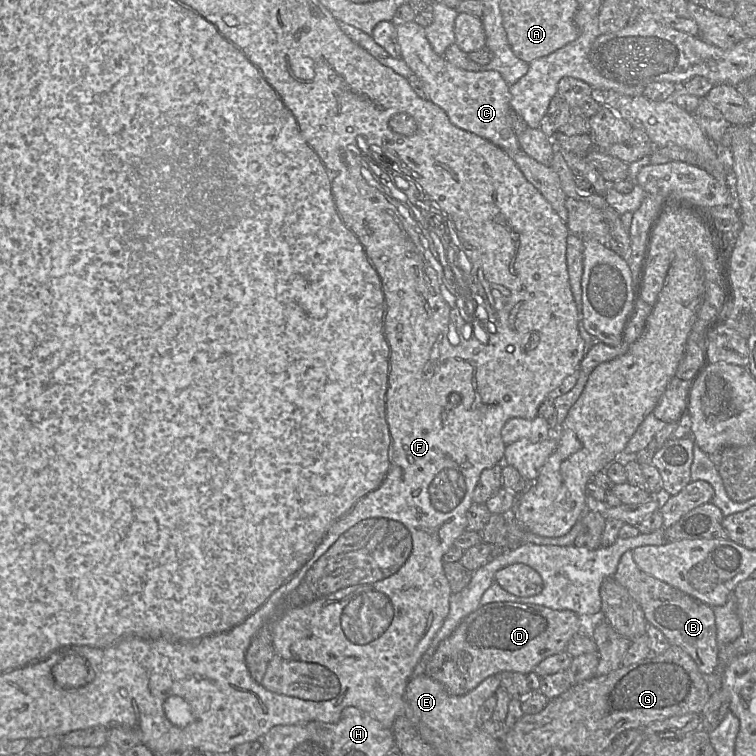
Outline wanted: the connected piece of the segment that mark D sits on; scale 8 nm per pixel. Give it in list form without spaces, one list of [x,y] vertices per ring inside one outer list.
[[[499,601],[480,605],[466,616],[453,633],[444,639],[428,662],[424,674],[439,682],[451,695],[466,694],[491,675],[504,671],[528,674],[549,656],[566,651],[567,645],[577,633],[589,633],[599,617],[579,617],[569,610],[555,610],[537,604]]]

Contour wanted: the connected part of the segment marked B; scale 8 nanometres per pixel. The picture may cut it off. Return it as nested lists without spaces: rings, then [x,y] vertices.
[[[628,550],[621,556],[614,579],[629,591],[643,610],[647,622],[658,628],[670,645],[684,649],[703,675],[712,674],[717,669],[719,657],[713,608],[645,573],[637,566],[632,554]]]

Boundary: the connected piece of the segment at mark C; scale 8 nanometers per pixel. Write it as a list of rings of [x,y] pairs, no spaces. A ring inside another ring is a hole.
[[[415,21],[395,23],[395,27],[401,58],[422,81],[429,100],[447,114],[450,122],[490,141],[506,153],[518,152],[521,147],[508,118],[510,89],[501,74],[494,70],[467,71],[452,65],[444,56],[434,52],[425,28]]]

